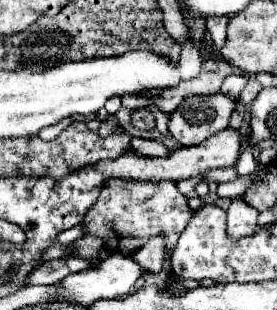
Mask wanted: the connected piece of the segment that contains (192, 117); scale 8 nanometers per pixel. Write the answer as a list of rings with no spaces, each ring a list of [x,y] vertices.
[[[221,91],[209,95],[186,97],[170,115],[168,131],[184,145],[196,145],[228,127],[236,103]]]

